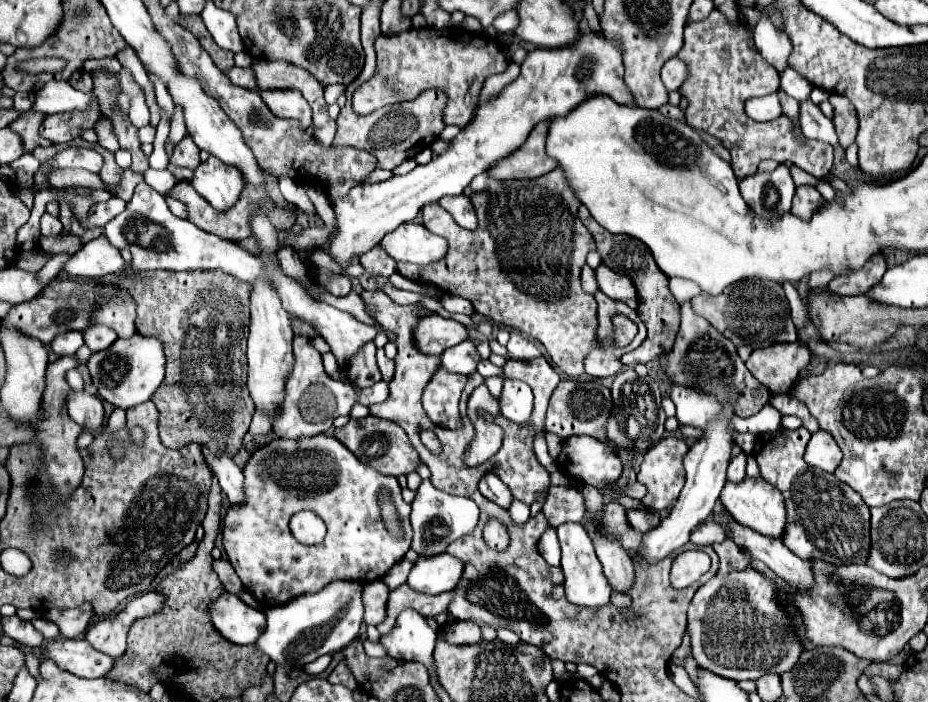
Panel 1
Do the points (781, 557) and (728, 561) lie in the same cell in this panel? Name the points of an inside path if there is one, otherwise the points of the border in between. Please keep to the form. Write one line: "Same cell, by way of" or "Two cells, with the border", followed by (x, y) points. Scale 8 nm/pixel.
Two cells, with the border (727, 538), (730, 538), (738, 546), (738, 549), (743, 549), (752, 558)

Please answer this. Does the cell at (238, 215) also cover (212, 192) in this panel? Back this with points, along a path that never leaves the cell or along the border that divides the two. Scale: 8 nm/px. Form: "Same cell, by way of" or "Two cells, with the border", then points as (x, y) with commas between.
Two cells, with the border (190, 182), (193, 188), (217, 212), (226, 212), (233, 206), (236, 206), (241, 197), (241, 192), (244, 190), (244, 185)

